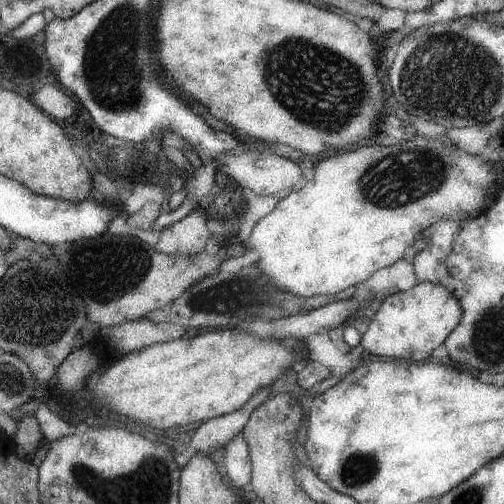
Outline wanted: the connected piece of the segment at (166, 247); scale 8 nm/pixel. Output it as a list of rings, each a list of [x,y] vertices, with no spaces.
[[[201,207],[161,230],[155,249],[169,255],[193,255],[209,248],[211,233],[206,225],[208,212]]]

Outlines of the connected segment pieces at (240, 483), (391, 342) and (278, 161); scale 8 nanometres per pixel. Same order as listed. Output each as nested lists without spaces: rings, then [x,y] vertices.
[[[240,432],[224,446],[222,464],[226,467],[230,482],[239,489],[249,490],[253,464],[245,436]]]
[[[433,282],[418,283],[410,290],[398,291],[384,298],[360,344],[372,354],[420,363],[430,358],[434,349],[449,338],[462,322],[462,316],[462,306],[448,287]]]
[[[248,150],[240,153],[218,153],[215,156],[215,164],[217,170],[222,170],[226,176],[235,180],[243,189],[251,190],[257,195],[271,195],[277,192],[292,188],[298,180],[302,179],[303,173],[298,164],[274,154],[262,154],[257,151],[248,152]]]

